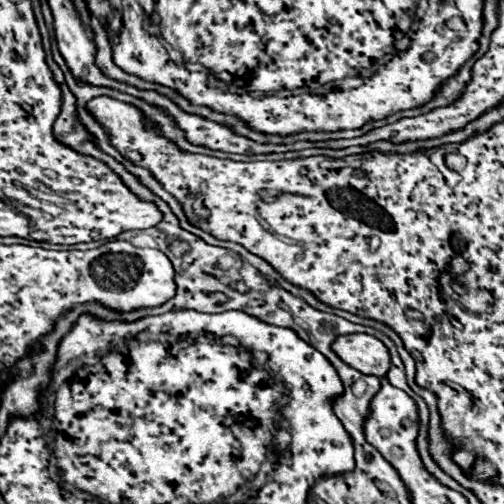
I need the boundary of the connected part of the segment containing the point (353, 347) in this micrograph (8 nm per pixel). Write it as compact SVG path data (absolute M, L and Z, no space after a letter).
M354 333L354 335L340 335L332 343L332 351L350 367L358 369L366 375L384 377L390 367L390 355L382 341L372 335Z

